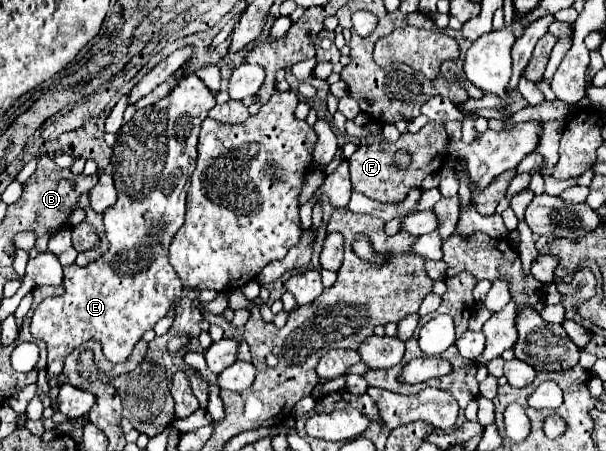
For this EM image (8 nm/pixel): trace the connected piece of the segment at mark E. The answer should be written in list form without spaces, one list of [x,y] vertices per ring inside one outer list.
[[[187,74],[179,84],[159,102],[137,110],[133,120],[121,126],[113,146],[113,180],[117,188],[117,202],[105,210],[105,234],[109,250],[87,266],[65,268],[65,294],[57,298],[45,298],[33,312],[31,334],[47,344],[47,380],[57,378],[63,370],[65,358],[83,342],[97,340],[103,346],[105,358],[111,362],[123,362],[133,346],[141,340],[143,332],[153,330],[173,302],[179,302],[183,286],[179,276],[169,264],[169,244],[175,232],[183,226],[185,218],[185,196],[189,190],[191,174],[197,166],[197,138],[199,126],[207,118],[207,112],[215,106],[215,94],[195,76]]]

